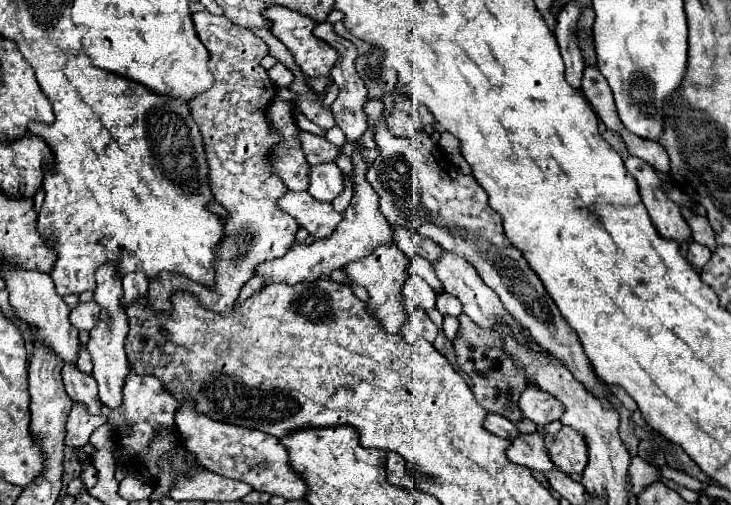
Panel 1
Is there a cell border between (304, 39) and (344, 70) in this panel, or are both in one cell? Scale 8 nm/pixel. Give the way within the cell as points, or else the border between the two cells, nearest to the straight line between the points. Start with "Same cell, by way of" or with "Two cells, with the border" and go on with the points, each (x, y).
Two cells, with the border (318, 24), (315, 27), (314, 34), (339, 52), (340, 59), (331, 69), (330, 77)

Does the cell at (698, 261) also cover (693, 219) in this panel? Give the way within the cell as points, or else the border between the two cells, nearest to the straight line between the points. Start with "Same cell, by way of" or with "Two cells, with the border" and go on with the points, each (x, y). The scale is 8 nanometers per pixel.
Two cells, with the border (691, 241), (696, 241), (697, 243), (700, 243), (701, 245), (708, 247), (712, 252)

